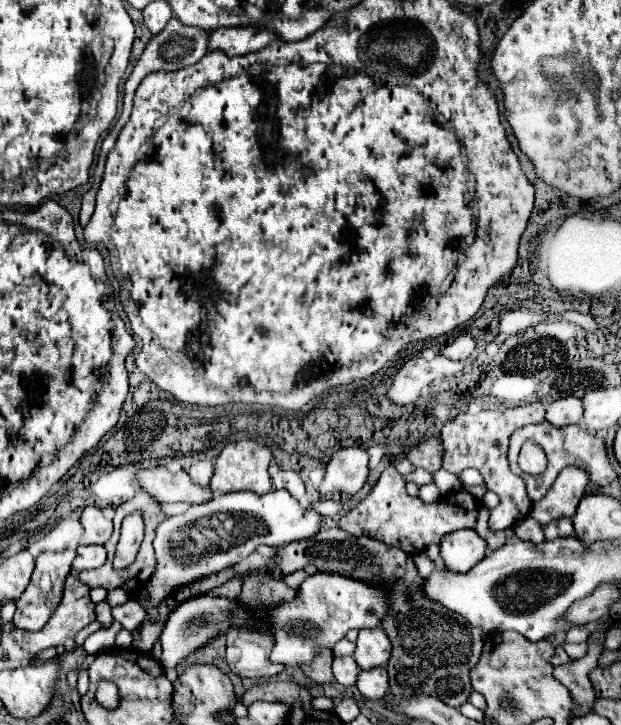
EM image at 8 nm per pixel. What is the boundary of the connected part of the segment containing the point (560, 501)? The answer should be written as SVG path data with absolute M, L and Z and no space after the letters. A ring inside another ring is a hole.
M567 466L559 472L553 482L549 494L541 502L533 502L531 516L545 526L549 520L557 520L561 516L573 516L585 488L589 484L589 476L579 466Z

